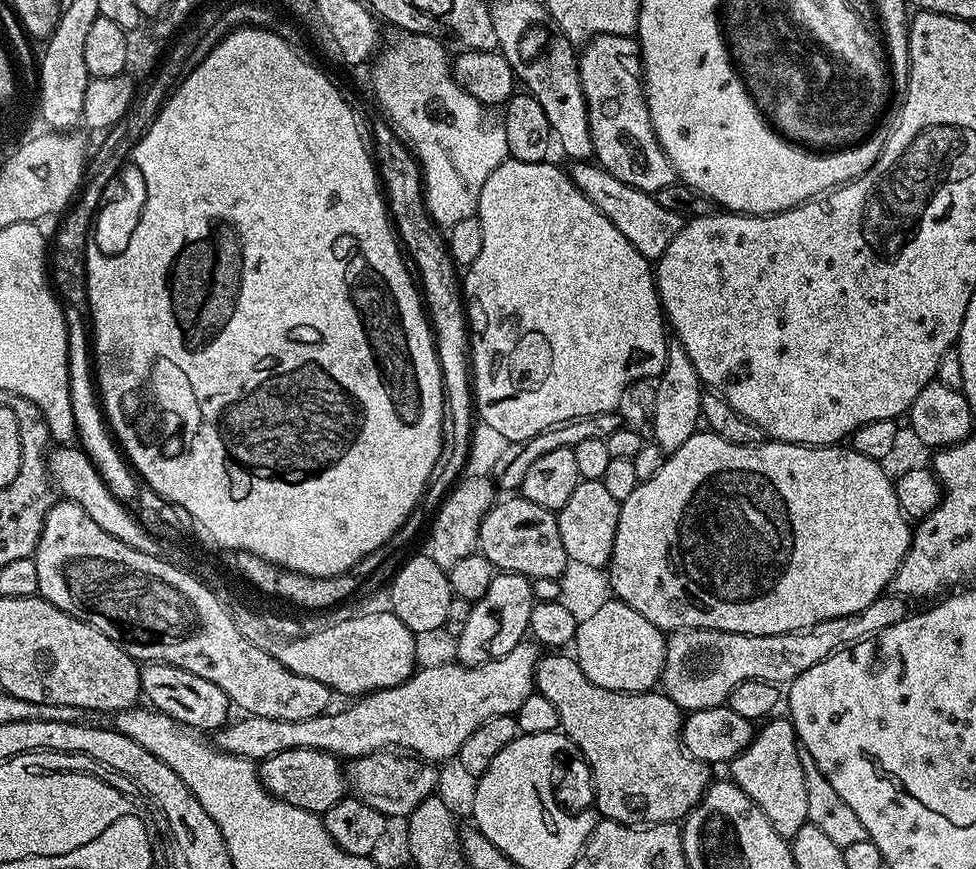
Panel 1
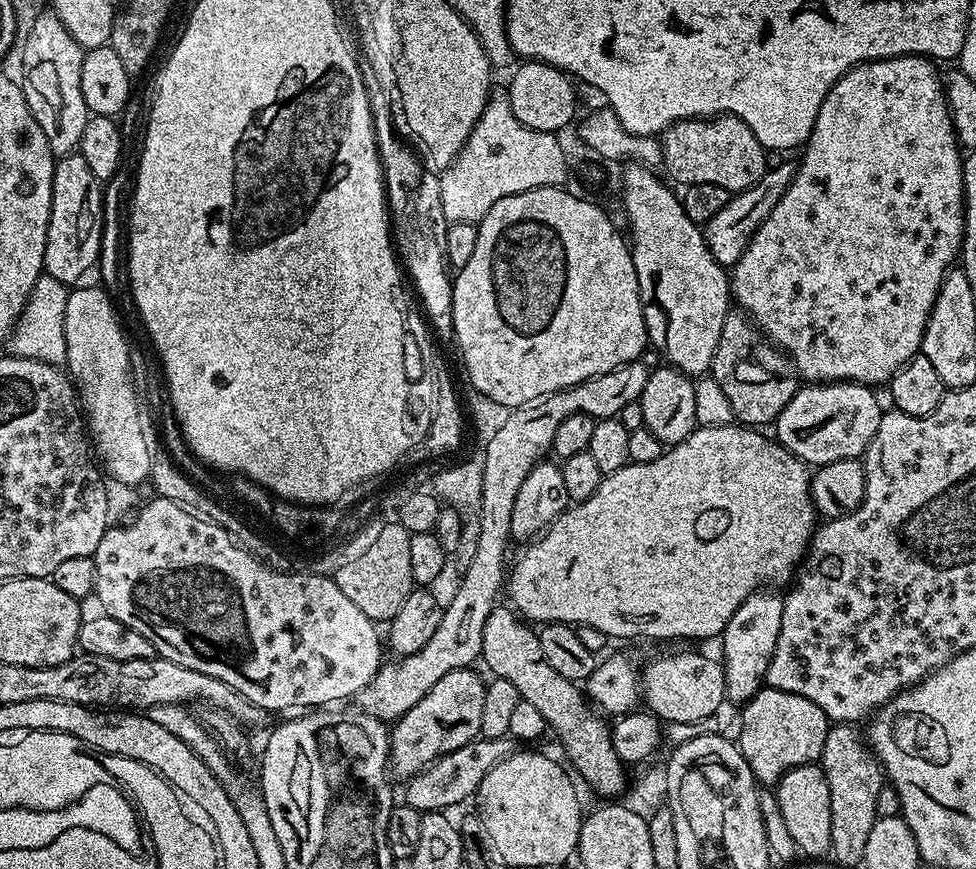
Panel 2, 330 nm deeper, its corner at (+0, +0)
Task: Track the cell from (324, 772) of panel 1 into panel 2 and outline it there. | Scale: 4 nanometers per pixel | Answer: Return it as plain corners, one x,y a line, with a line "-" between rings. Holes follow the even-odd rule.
472,668
450,670
446,678
434,682
434,686
430,686
430,690
426,690
426,694
422,694
422,698
391,725
392,741
388,751
391,771
403,778
417,776
438,758
477,739
485,703
485,677
480,677

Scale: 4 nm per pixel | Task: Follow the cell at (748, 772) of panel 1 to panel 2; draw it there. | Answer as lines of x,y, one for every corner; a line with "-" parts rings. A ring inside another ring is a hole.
765,686
743,705
741,712
744,713
740,716
738,747
761,785
775,786
790,770
819,761
826,746
830,721
810,698

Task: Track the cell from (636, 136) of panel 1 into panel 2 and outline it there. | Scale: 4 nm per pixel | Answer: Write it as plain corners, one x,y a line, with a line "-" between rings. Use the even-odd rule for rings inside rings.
714,116
699,120
677,120
662,134
662,166
680,183
680,186
698,182
714,182
729,194
745,192
762,179
770,167
766,149
758,142
754,130
737,116

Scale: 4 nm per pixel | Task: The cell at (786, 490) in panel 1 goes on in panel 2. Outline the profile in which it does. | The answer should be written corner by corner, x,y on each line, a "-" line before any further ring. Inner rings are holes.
736,422
709,428
697,426
682,442
671,445
662,454
662,458
654,458
654,462
641,464
630,462
622,470
607,473
598,490
590,494
590,498
573,503
553,524
548,525
539,536
523,547
526,549
517,556
513,564
511,561
506,572
506,596
508,592
512,599
511,607
525,621
536,626
551,623
594,626
594,630
602,630
602,634
615,639
617,636
620,640
636,640
639,636
645,636
648,640
672,640
675,636
681,636
684,640
719,637
726,622
730,622
734,610
738,610
738,606
746,602
750,593
765,586
788,586
793,583
818,527
818,513
812,504
809,469
803,460
785,450
779,440
771,435
763,436
760,432
763,431
752,426
741,426

